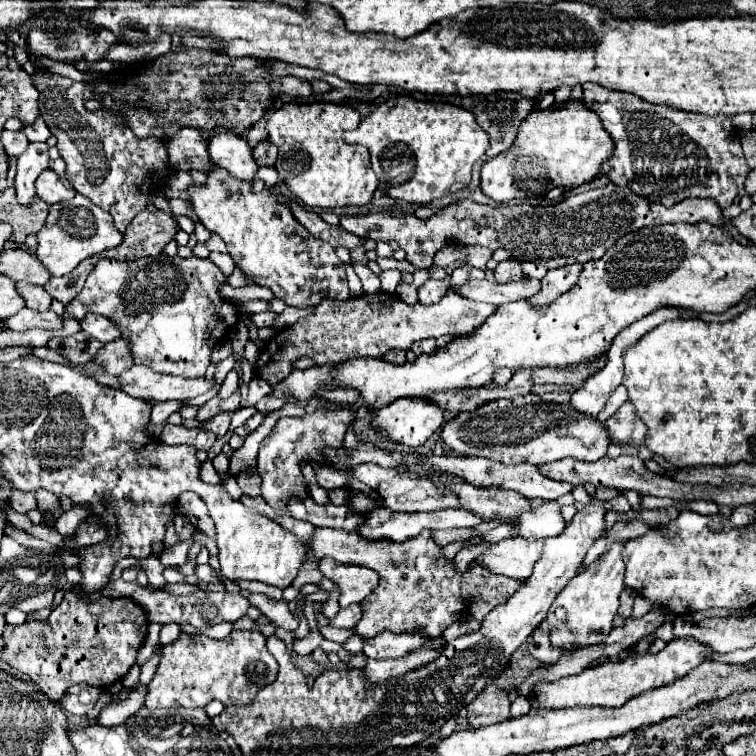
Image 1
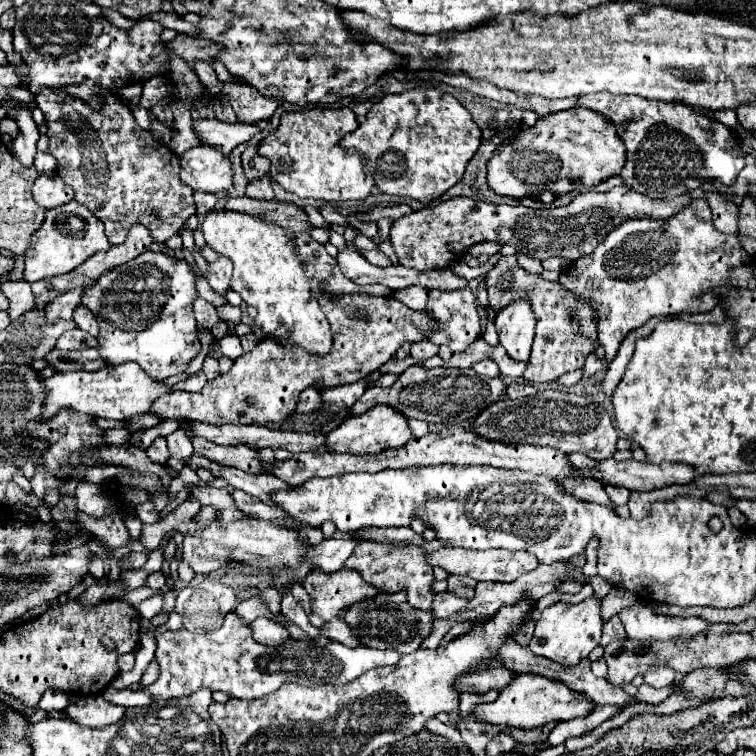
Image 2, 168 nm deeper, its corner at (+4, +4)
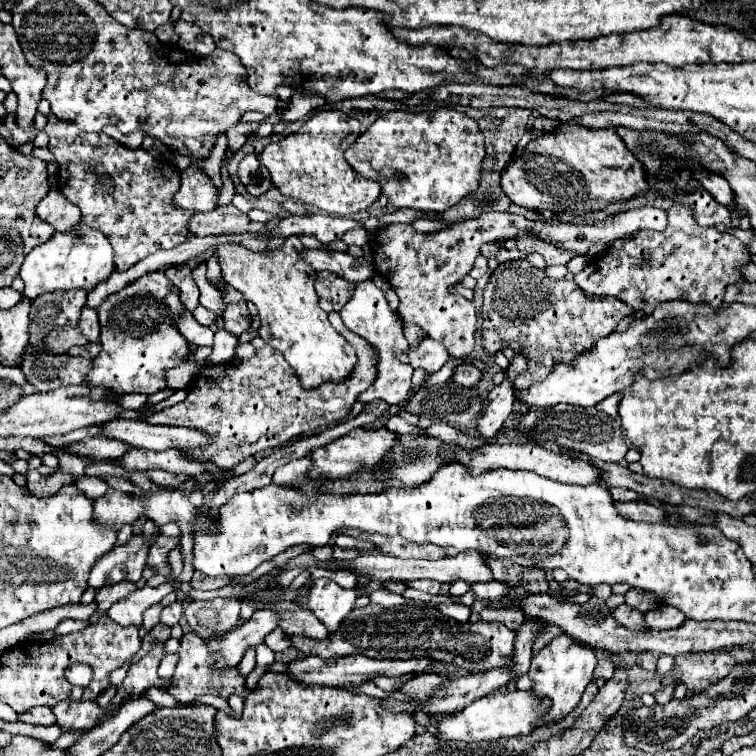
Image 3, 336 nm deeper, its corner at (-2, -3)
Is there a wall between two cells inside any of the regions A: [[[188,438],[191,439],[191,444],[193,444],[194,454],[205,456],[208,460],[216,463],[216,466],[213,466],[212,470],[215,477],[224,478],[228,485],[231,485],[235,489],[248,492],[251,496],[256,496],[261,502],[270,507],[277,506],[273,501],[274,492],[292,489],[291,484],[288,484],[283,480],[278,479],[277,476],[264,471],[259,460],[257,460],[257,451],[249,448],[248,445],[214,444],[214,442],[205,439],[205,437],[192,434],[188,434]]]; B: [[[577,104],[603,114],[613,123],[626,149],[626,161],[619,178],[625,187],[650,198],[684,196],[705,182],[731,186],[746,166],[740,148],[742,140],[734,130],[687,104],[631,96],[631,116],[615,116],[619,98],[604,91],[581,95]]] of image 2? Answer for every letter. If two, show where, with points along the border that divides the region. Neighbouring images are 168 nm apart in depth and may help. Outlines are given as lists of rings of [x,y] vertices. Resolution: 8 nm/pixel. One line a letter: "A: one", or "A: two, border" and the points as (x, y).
A: two, border (216, 465), (240, 467), (251, 472), (263, 471)
B: one

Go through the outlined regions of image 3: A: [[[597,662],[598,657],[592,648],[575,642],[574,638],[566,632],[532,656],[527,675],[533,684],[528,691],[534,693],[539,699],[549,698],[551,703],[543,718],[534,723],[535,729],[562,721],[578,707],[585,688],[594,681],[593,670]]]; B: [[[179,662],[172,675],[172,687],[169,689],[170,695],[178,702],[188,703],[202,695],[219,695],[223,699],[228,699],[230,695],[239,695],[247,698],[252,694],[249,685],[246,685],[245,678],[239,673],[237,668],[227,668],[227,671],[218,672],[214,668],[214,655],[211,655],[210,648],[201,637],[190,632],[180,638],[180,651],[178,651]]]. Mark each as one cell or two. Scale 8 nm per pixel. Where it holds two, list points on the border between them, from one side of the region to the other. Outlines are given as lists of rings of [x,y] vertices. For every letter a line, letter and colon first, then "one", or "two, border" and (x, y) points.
A: one
B: one

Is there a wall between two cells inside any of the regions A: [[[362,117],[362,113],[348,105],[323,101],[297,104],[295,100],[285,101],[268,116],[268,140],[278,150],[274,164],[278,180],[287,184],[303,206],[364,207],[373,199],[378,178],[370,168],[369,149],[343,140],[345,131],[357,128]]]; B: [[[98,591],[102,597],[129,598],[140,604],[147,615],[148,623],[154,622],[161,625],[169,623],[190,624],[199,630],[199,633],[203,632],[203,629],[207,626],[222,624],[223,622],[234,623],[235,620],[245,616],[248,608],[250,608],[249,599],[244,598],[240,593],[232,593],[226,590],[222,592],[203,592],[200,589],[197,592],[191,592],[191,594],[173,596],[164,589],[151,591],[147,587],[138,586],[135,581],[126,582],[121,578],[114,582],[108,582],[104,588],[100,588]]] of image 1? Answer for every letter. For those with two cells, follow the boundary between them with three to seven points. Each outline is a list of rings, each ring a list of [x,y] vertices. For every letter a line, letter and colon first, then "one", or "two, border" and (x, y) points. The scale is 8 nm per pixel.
A: one
B: one

